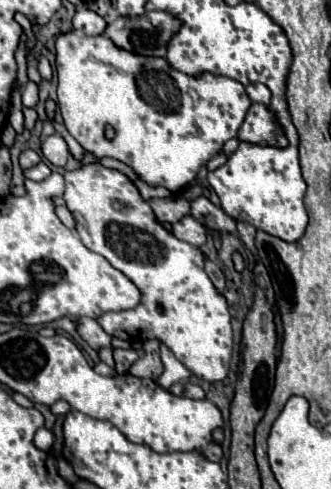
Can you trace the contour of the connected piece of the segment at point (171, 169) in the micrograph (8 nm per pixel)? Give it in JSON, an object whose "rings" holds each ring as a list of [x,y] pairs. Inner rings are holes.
{"rings":[[[68,31],[56,39],[56,69],[58,69],[58,105],[64,117],[68,133],[94,157],[114,157],[130,165],[148,185],[164,185],[172,193],[182,191],[192,183],[198,169],[218,155],[222,145],[236,137],[244,115],[248,111],[250,97],[244,85],[204,73],[202,77],[190,77],[174,71],[162,57],[142,57],[116,47],[106,35],[88,37],[78,31]],[[104,125],[116,129],[116,137],[110,141],[104,137]]]}

